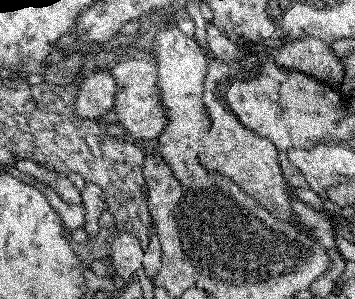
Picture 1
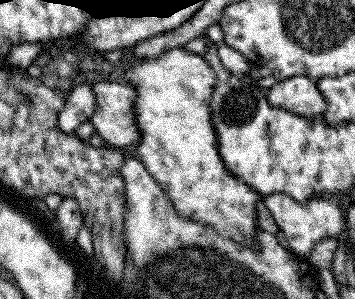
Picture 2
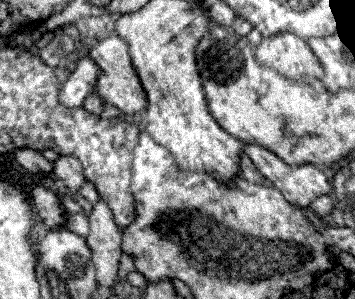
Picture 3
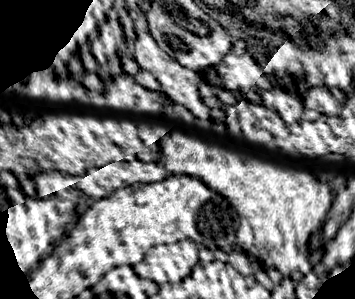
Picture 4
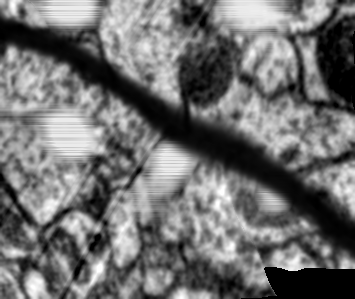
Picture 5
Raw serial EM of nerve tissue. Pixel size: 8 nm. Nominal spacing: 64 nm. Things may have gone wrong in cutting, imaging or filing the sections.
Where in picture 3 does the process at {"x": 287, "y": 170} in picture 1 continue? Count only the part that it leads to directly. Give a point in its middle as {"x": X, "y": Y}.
{"x": 250, "y": 173}

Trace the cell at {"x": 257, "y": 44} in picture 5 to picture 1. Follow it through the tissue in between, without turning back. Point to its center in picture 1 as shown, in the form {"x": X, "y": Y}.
{"x": 308, "y": 55}

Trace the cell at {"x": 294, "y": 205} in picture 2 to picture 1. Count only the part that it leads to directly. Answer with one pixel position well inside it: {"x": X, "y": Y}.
{"x": 326, "y": 166}

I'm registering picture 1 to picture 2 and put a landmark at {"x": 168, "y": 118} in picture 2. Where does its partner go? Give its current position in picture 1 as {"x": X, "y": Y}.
{"x": 178, "y": 98}

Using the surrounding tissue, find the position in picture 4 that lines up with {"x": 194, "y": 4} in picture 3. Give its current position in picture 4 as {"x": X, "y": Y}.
{"x": 265, "y": 259}

